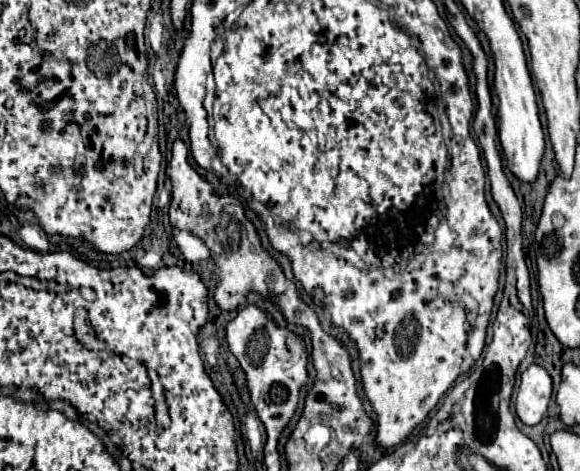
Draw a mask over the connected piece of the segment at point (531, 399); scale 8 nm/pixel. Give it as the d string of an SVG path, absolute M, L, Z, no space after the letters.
M537 363L529 365L521 375L519 393L515 399L517 417L525 425L537 425L547 415L551 393L553 393L551 375Z

